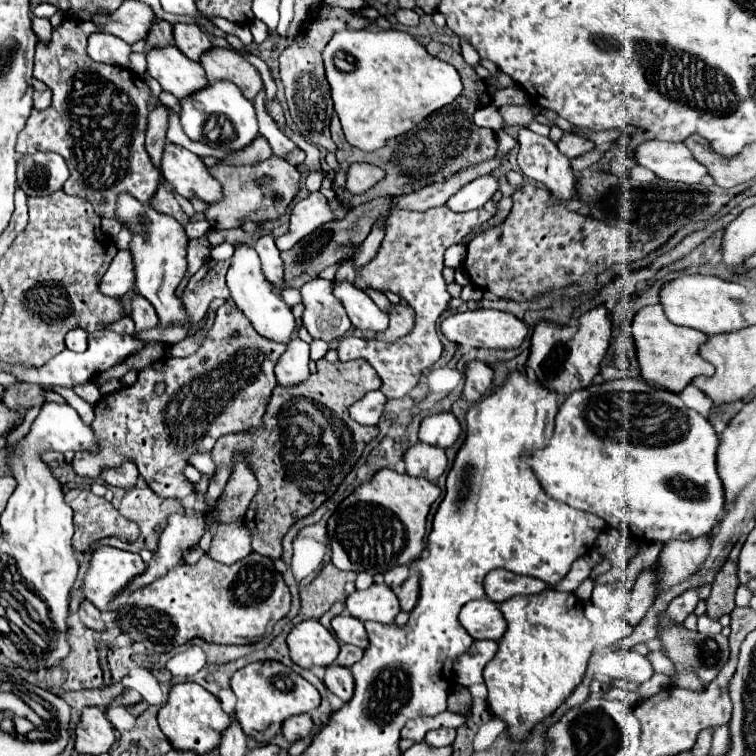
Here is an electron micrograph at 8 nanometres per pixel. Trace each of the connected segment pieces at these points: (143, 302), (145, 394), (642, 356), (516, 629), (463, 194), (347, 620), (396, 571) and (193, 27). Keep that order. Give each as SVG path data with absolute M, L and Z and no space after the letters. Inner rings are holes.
M135 294L131 298L131 314L129 316L135 322L135 330L147 330L147 328L153 328L159 324L153 304L147 298L143 298L141 294Z
M223 304L217 314L215 314L215 322L213 322L213 330L217 328L229 328L225 330L225 334L219 332L209 332L207 334L207 342L203 346L211 346L211 348L223 348L219 354L217 350L209 350L209 352L195 352L187 358L161 358L157 362L153 362L151 366L143 368L139 372L139 378L133 386L123 386L117 392L111 392L109 396L103 396L97 404L95 404L95 418L91 422L91 428L95 432L95 436L99 436L99 452L91 450L91 452L77 452L73 458L73 470L83 476L83 478L97 478L103 466L119 466L121 460L125 460L125 456L129 460L133 460L139 468L139 474L145 478L147 486L153 488L153 492L157 492L163 498L177 498L183 500L185 496L189 496L193 492L193 484L185 478L183 468L187 466L187 460L191 454L195 452L209 452L215 446L215 440L219 436L225 434L235 434L235 432L247 432L251 428L257 428L259 422L263 422L263 414L267 408L267 400L271 398L271 392L277 384L275 380L275 364L281 358L281 354L287 350L285 344L279 344L275 340L267 340L265 336L259 336L253 328L251 322L247 320L247 316L243 316L243 312L233 310L231 306ZM233 332L239 332L237 338L223 338L223 336L231 336ZM221 370L235 370L241 376L205 376L203 372L221 372ZM157 382L165 382L167 390L163 396L157 396L153 392L153 386Z
M661 304L643 306L633 318L633 338L637 350L637 362L641 376L647 382L655 382L669 392L681 392L695 376L711 376L713 366L699 356L699 346L707 340L707 334L697 328L677 326L667 320Z
M547 588L539 596L513 596L501 604L509 624L499 640L495 658L483 676L489 690L489 710L503 718L511 736L523 740L527 732L549 716L581 682L591 656L591 622L585 618L583 604L571 592Z
M491 174L481 176L481 178L475 178L473 182L465 184L459 192L455 192L447 200L447 206L453 212L469 212L469 210L475 210L475 208L483 206L485 202L489 202L491 196L495 194L495 190L497 190L497 178Z
M339 614L331 620L331 626L335 630L335 636L347 644L359 646L359 648L367 648L367 634L365 634L365 626L361 620L355 620L349 614Z
M395 566L389 572L385 572L385 584L391 588L399 588L409 576L409 566Z
M173 24L173 36L175 46L191 60L199 60L199 56L211 48L207 34L197 24Z

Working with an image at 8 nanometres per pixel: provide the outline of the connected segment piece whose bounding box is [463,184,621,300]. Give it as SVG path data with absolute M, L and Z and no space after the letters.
M533 184L513 192L513 208L507 220L467 244L463 270L481 290L489 290L499 298L531 300L551 288L579 282L581 276L603 258L597 254L615 254L621 242L621 230L589 216L565 210L563 206L549 208L555 200L547 190Z

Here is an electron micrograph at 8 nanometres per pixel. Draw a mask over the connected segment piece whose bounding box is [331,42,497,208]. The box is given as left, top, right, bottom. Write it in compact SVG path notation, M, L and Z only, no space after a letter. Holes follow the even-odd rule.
M431 42L431 44L427 44L427 50L429 50L429 54L433 54L433 56L449 62L451 66L455 66L459 76L463 78L463 92L453 104L433 112L417 128L413 128L411 132L405 132L397 138L391 138L383 148L379 148L375 152L363 152L355 146L349 146L345 142L339 118L337 116L331 118L331 134L333 134L333 142L337 144L337 162L339 162L339 170L335 172L335 180L333 180L333 190L335 190L335 194L337 194L337 198L343 206L355 208L355 206L371 202L379 196L411 194L411 192L417 192L417 190L421 190L429 184L443 182L443 180L455 176L457 172L461 172L463 168L469 168L469 166L475 166L475 164L481 164L485 160L495 158L495 154L497 154L495 134L491 138L489 128L479 128L473 122L473 112L481 104L485 104L485 100L489 100L487 84L475 74L475 70L463 60L463 56L459 52L455 52L451 46L441 44L441 42ZM353 162L369 162L369 164L375 164L375 166L389 166L389 170L379 184L375 184L365 194L355 196L355 194L347 192L347 188L345 188L345 172Z

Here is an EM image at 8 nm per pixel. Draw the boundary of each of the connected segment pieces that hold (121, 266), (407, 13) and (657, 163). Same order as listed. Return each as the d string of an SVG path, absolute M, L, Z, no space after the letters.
M119 250L117 256L113 258L111 266L103 274L103 278L99 282L99 290L105 296L119 298L119 296L127 294L133 288L133 284L135 284L135 274L133 274L131 254L127 250Z
M399 8L399 10L395 12L395 18L397 18L401 24L405 24L405 26L417 26L417 24L419 24L419 16L415 14L415 10L403 10L403 8Z
M647 140L637 146L635 162L671 182L697 184L707 174L707 168L693 158L683 142Z

